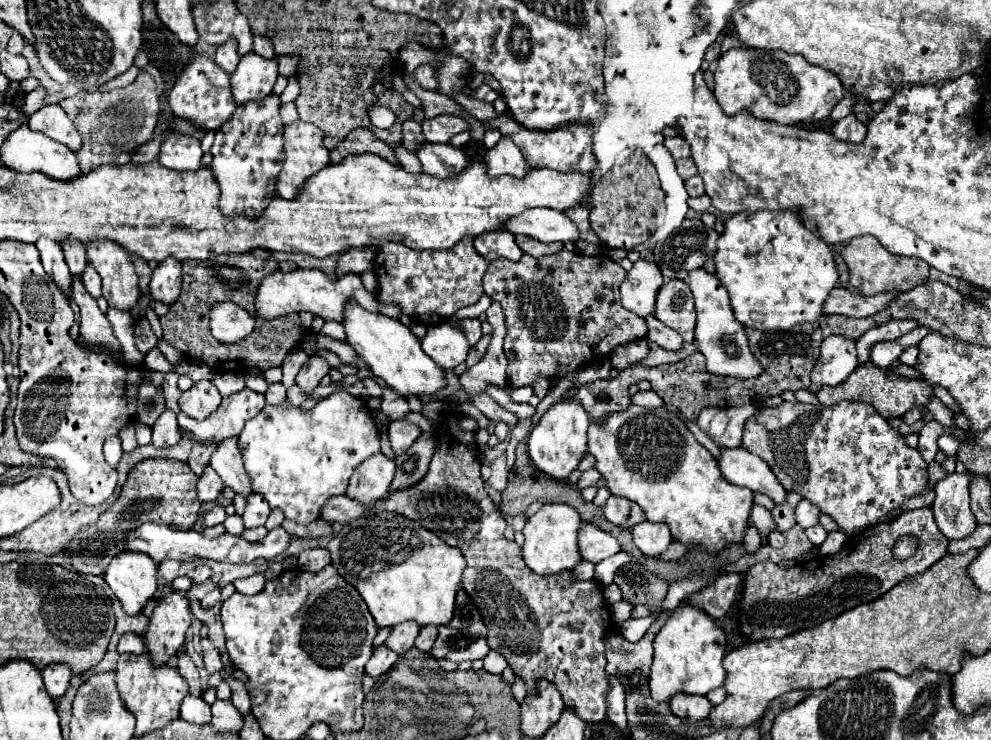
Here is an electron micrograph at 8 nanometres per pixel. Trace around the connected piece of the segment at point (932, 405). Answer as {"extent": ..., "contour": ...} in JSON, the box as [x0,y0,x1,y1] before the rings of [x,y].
{"extent":[926,397,954,427],"contour":[[[934,397],[934,399],[930,399],[928,401],[928,407],[926,407],[926,411],[930,411],[938,421],[942,421],[942,425],[952,425],[954,427],[954,421],[952,421],[952,411],[938,399],[938,397]]]}

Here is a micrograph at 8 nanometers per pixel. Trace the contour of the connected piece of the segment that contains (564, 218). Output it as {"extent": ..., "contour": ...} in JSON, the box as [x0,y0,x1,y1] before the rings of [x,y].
{"extent":[504,207,580,243],"contour":[[[546,207],[530,209],[520,213],[518,217],[512,217],[504,229],[514,235],[534,237],[542,243],[552,243],[552,241],[576,243],[580,239],[578,225],[564,211],[546,209]]]}

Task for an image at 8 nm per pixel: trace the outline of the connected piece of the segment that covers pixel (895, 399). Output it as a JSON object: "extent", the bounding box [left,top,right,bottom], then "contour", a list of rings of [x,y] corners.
{"extent":[814,363,932,419],"contour":[[[862,363],[856,367],[856,371],[852,371],[852,375],[848,375],[848,379],[836,387],[820,387],[820,391],[816,391],[814,395],[820,403],[824,405],[834,405],[842,399],[856,399],[856,401],[866,401],[870,405],[876,407],[876,411],[880,415],[884,415],[886,419],[892,417],[902,417],[908,409],[918,407],[918,405],[926,405],[926,401],[932,397],[932,387],[926,381],[910,381],[890,369],[880,369],[874,363]]]}

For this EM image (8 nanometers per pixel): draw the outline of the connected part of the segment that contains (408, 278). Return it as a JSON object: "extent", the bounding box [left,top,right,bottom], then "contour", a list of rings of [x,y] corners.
{"extent":[374,239,488,323],"contour":[[[464,239],[464,243],[460,243],[460,249],[456,247],[456,249],[424,249],[424,251],[410,249],[400,241],[388,241],[378,247],[378,253],[374,259],[374,273],[378,277],[380,299],[398,303],[402,307],[402,313],[418,323],[438,323],[438,319],[440,321],[450,319],[458,309],[474,305],[484,293],[482,277],[486,267],[488,267],[488,261],[484,261],[482,255],[474,251],[472,239]]]}

